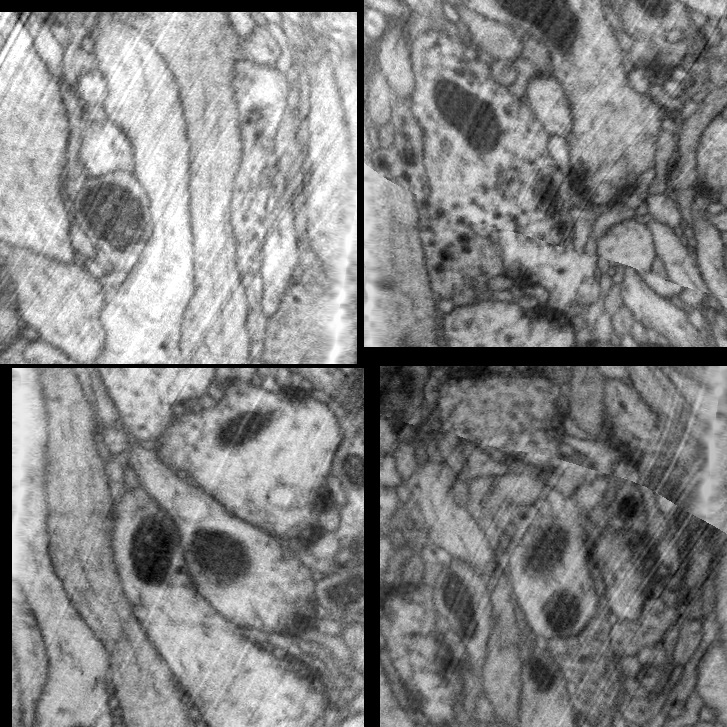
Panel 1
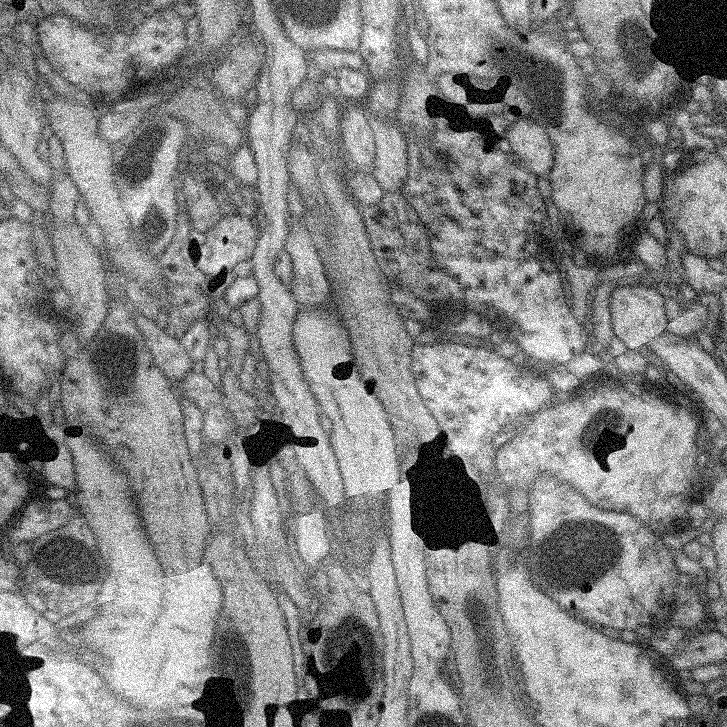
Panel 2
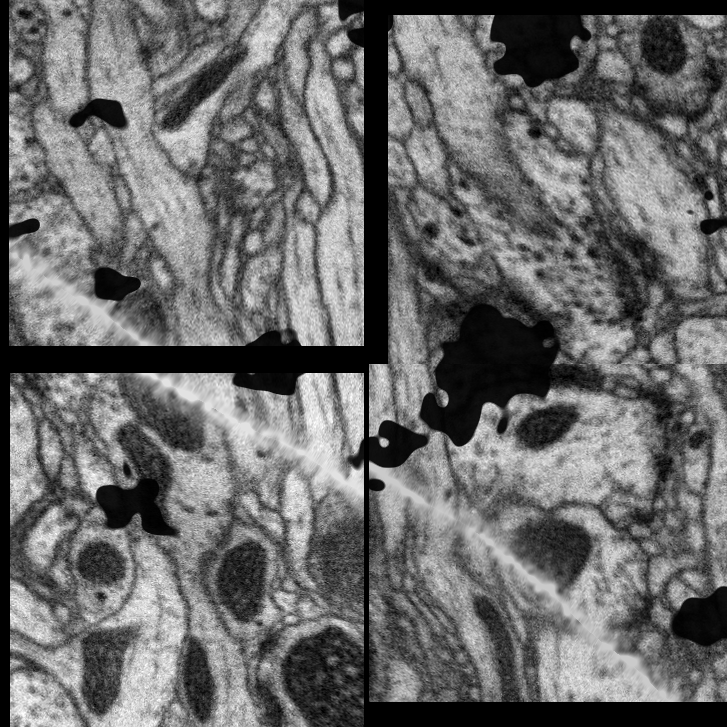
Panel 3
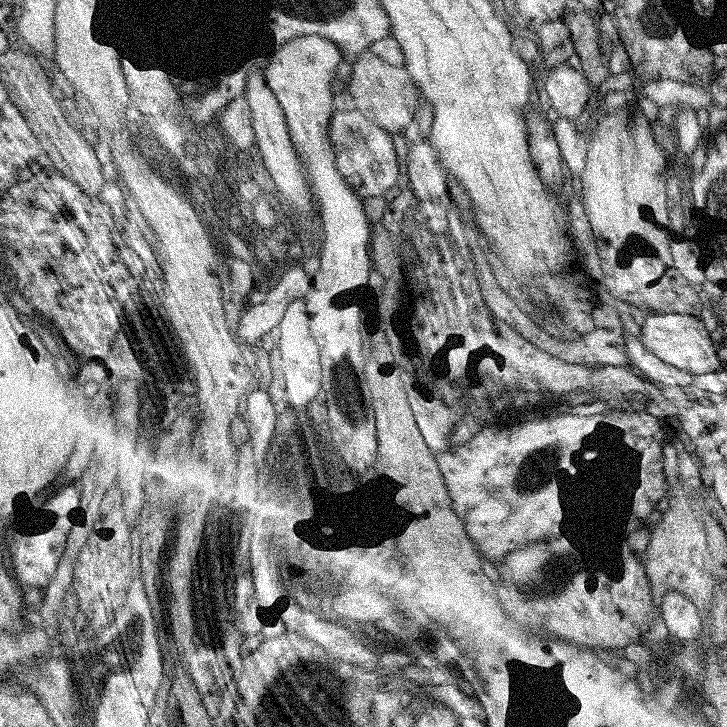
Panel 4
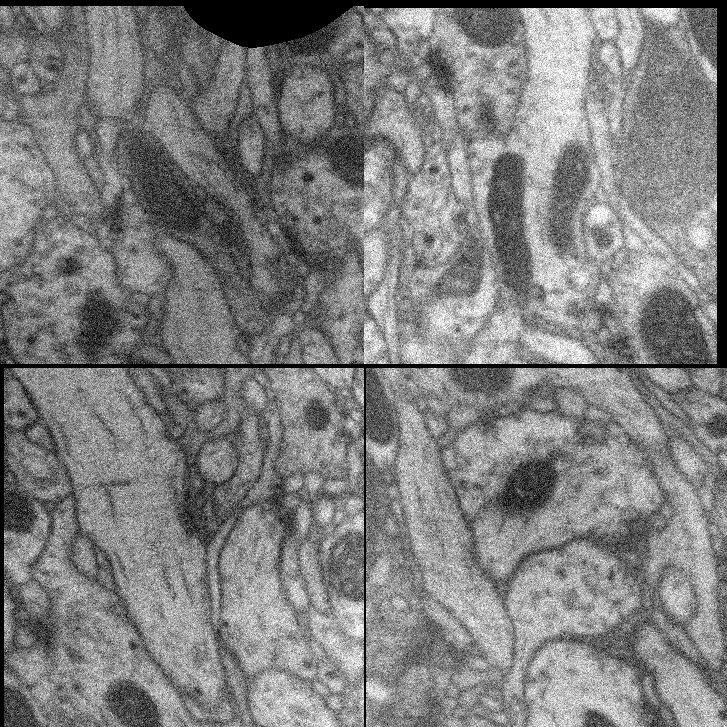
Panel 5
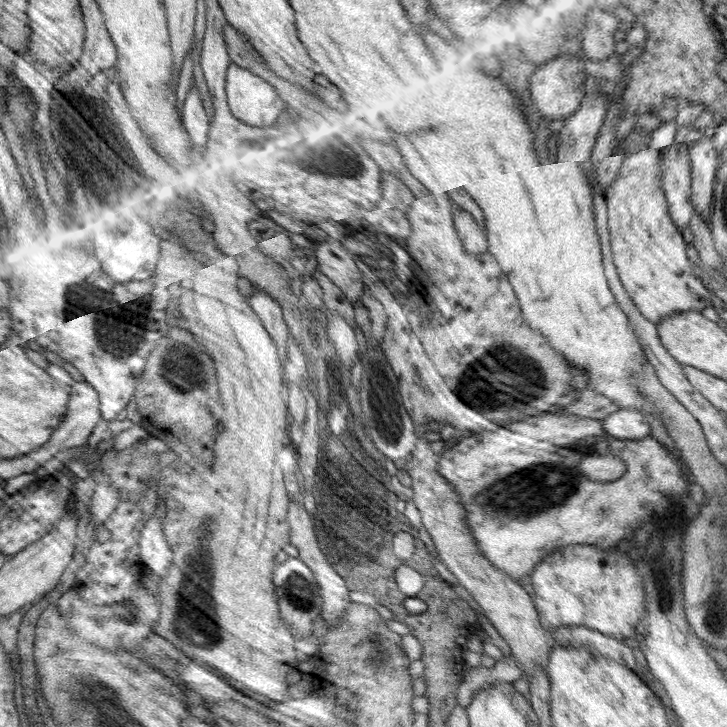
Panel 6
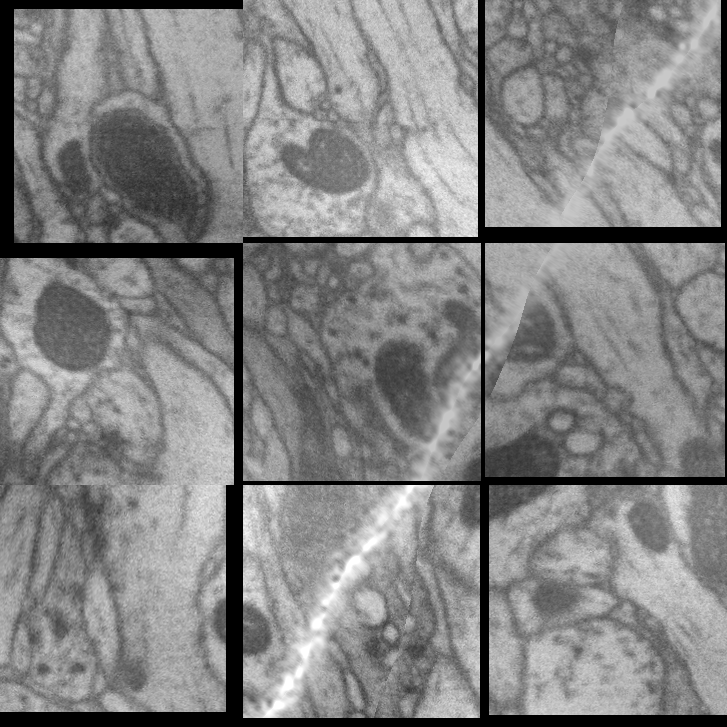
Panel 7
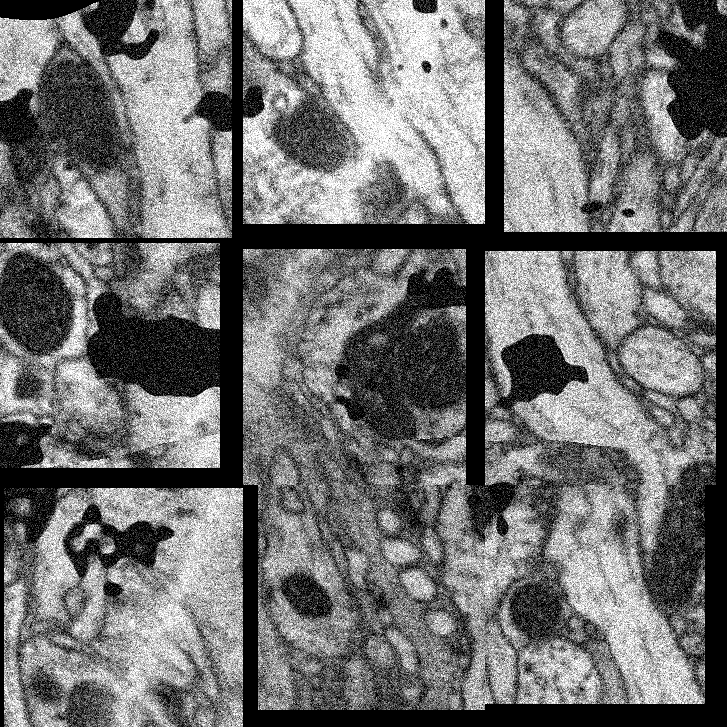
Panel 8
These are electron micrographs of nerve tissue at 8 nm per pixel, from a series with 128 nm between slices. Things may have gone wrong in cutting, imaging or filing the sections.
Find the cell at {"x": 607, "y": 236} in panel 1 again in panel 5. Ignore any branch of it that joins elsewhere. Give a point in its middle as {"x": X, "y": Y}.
{"x": 278, "y": 703}

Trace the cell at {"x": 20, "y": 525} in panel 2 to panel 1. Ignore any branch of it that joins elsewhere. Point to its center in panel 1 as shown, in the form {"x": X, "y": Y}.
{"x": 107, "y": 148}

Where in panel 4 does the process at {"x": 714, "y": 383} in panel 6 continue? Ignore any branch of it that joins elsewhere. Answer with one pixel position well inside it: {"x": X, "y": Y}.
{"x": 661, "y": 373}

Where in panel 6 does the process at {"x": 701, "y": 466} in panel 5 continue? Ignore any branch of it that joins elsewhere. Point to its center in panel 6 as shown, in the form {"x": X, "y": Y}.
{"x": 667, "y": 369}

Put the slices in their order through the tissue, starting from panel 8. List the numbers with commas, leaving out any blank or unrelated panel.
8, 7, 6, 5, 4, 3, 2, 1

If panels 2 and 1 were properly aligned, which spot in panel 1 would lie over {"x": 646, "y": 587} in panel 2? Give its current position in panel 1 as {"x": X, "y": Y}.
{"x": 295, "y": 597}

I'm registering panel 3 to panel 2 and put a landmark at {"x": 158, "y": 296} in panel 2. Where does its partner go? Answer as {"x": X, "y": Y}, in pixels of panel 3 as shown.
{"x": 186, "y": 243}

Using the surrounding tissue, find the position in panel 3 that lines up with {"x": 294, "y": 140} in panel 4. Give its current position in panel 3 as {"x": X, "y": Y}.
{"x": 305, "y": 94}

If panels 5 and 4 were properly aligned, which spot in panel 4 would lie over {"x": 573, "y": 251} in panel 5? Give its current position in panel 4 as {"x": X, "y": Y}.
{"x": 213, "y": 637}

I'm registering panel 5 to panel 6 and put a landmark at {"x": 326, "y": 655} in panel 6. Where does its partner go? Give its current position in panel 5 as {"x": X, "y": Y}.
{"x": 624, "y": 315}

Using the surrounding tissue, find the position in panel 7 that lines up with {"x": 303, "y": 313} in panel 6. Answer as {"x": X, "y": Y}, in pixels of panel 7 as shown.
{"x": 267, "y": 352}

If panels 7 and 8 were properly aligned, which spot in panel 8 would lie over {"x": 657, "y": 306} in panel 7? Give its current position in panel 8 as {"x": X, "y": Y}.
{"x": 595, "y": 353}

